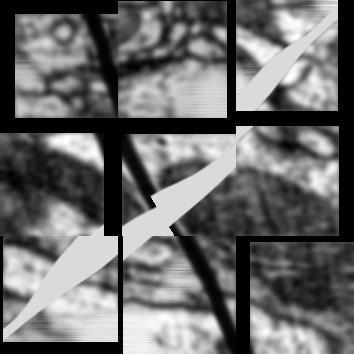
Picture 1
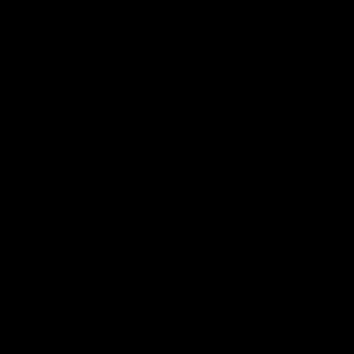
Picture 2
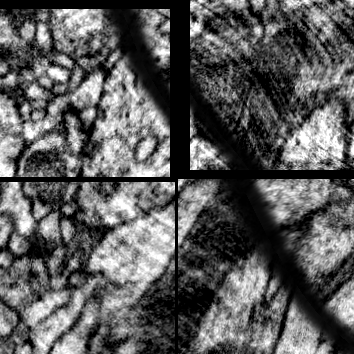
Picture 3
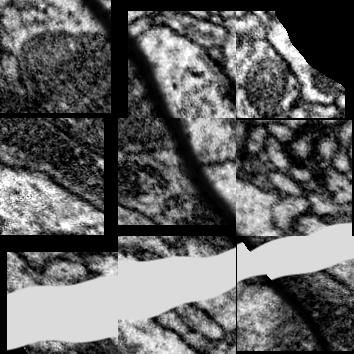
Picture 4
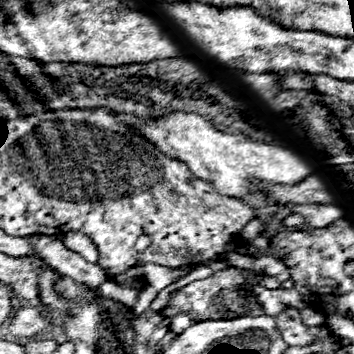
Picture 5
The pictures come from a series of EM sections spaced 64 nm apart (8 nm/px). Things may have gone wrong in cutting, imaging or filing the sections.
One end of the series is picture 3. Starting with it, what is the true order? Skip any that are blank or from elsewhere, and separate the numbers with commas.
3, 4, 1, 5

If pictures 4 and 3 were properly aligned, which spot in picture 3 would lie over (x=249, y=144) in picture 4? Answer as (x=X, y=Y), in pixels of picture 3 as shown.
(x=88, y=210)

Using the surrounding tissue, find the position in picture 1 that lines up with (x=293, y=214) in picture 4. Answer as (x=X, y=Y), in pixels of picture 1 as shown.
(x=66, y=102)

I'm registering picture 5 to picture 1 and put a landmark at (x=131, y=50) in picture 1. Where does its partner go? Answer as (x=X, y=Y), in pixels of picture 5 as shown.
(x=213, y=279)

